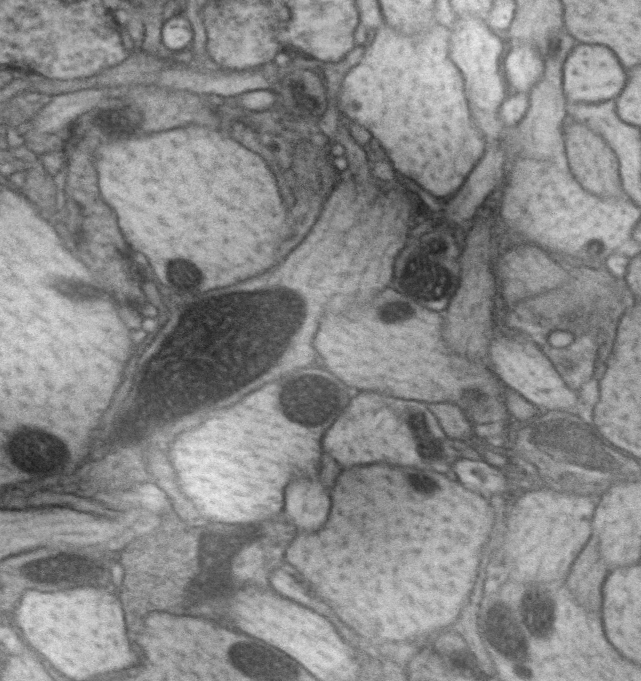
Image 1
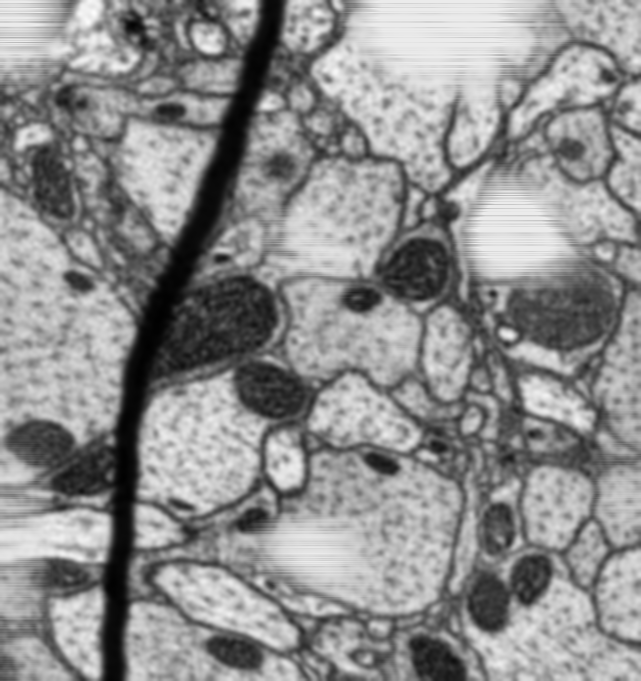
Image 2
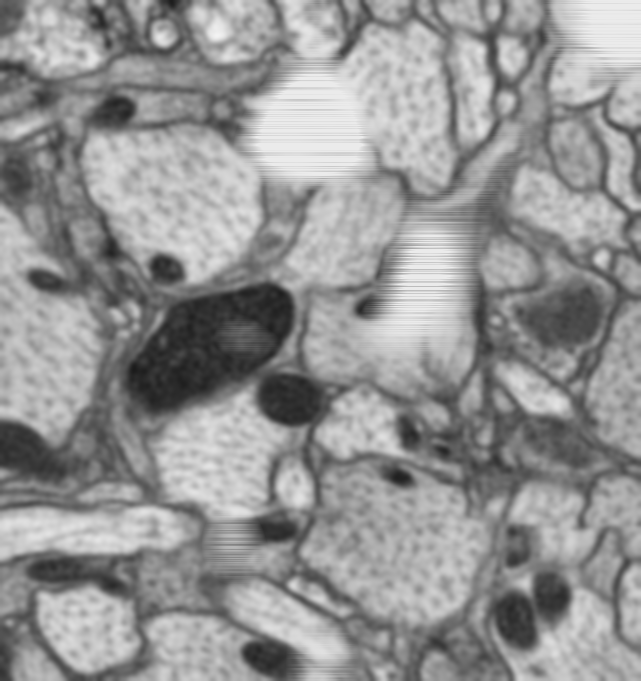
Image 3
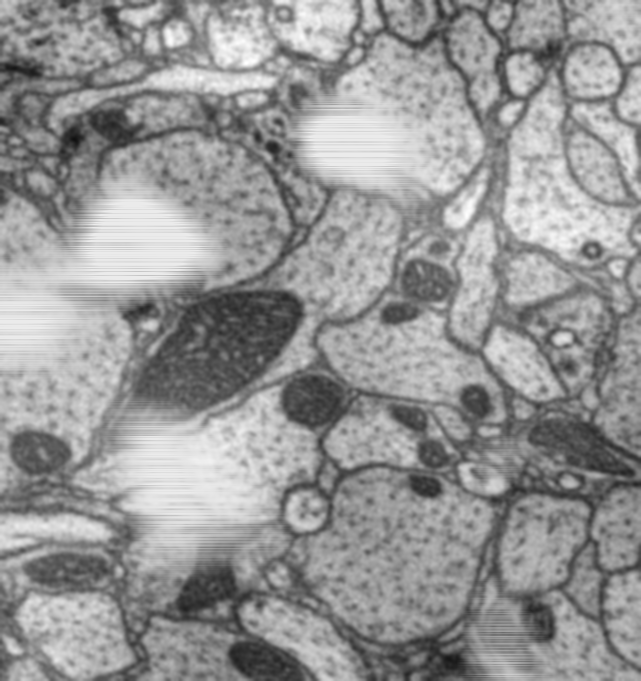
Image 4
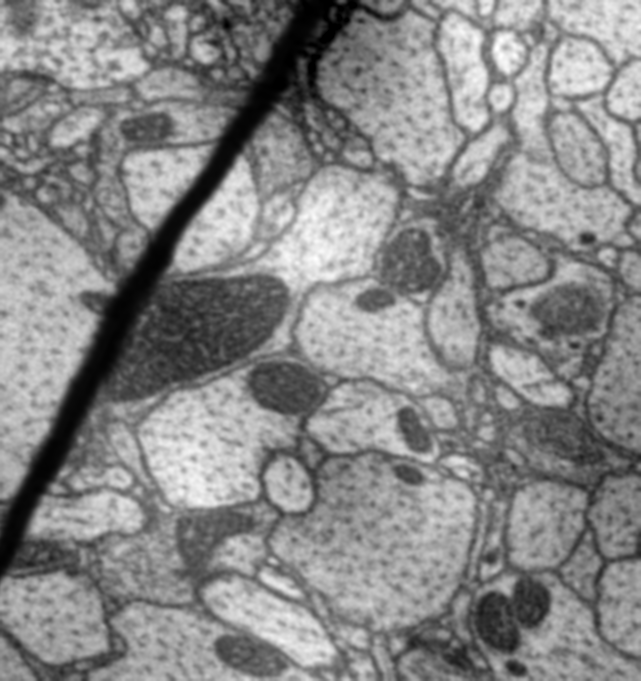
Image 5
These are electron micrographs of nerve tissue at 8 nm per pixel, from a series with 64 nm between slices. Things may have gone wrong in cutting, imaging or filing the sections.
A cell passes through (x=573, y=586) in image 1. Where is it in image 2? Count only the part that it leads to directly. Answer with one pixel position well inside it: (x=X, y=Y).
(x=584, y=558)

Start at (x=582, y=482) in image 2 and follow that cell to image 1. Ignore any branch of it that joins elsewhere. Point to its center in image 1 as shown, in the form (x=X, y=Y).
(x=546, y=528)

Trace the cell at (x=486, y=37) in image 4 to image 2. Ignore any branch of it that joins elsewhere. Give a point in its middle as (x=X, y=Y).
(x=478, y=119)

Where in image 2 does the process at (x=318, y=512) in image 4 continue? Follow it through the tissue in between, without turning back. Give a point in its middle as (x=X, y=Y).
(x=284, y=455)

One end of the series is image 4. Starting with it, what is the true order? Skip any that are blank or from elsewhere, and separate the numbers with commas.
4, 1, 5, 3, 2

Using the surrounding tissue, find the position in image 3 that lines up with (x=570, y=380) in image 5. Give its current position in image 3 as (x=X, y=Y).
(x=565, y=386)

